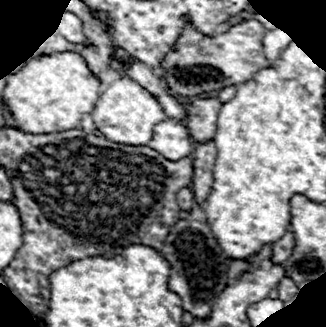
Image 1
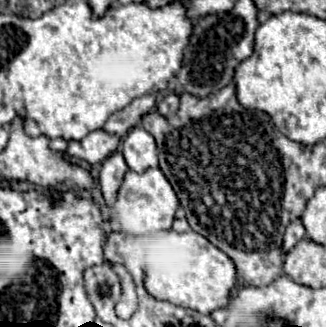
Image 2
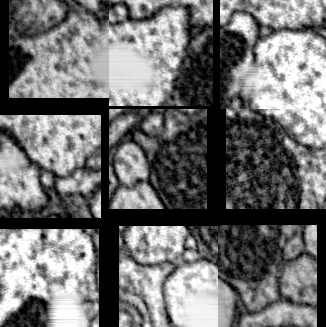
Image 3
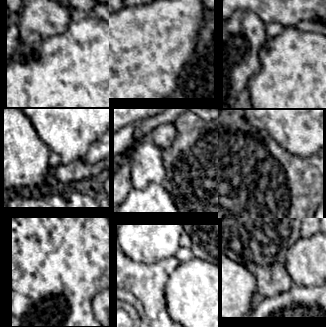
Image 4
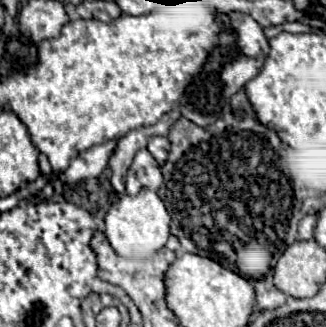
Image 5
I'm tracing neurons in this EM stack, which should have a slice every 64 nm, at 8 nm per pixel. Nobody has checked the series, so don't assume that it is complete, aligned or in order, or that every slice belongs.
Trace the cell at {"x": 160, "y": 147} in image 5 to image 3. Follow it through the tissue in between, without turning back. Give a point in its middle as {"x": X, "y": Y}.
{"x": 153, "y": 124}

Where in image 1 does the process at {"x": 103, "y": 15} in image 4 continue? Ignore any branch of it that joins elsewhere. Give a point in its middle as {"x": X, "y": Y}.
{"x": 280, "y": 250}

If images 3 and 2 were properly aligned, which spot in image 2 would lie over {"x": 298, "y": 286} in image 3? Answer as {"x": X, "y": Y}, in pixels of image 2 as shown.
{"x": 300, "y": 264}

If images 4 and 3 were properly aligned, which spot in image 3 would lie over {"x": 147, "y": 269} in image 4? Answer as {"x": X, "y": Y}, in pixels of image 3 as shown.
{"x": 148, "y": 270}

